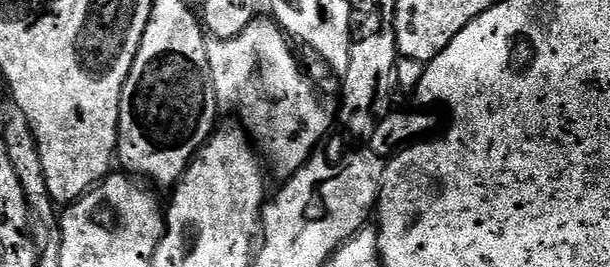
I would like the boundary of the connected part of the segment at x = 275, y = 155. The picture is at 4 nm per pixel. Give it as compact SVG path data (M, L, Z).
M256 16L237 36L212 41L207 55L216 98L235 110L269 170L271 165L279 180L286 180L320 149L319 141L331 130L331 110L303 75L283 29L274 17L266 17Z

